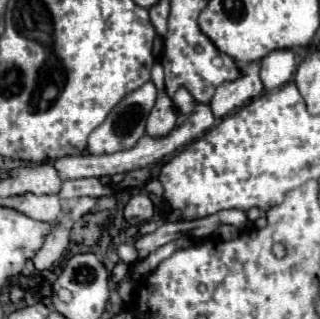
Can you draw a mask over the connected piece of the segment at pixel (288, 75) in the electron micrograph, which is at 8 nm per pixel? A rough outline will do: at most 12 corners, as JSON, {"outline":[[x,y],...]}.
{"outline":[[279,49],[261,61],[265,91],[289,83],[295,73],[293,51]]}

